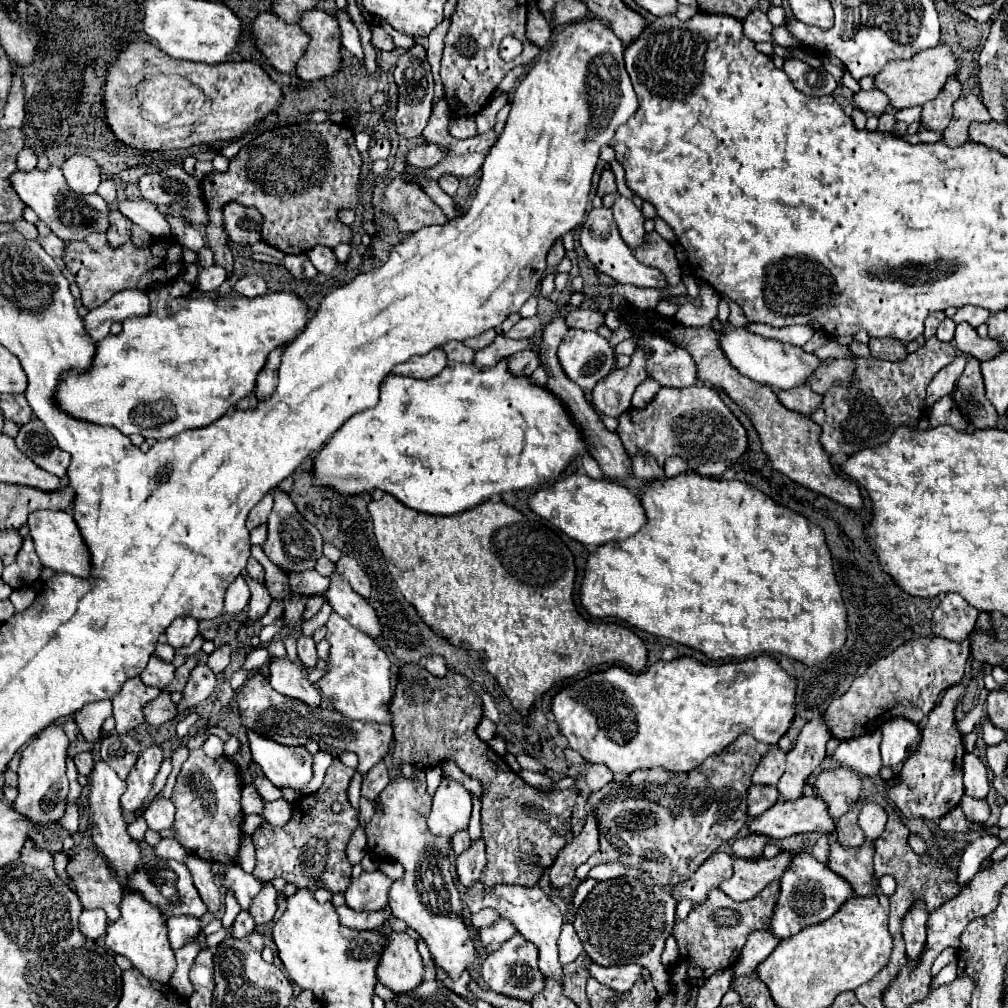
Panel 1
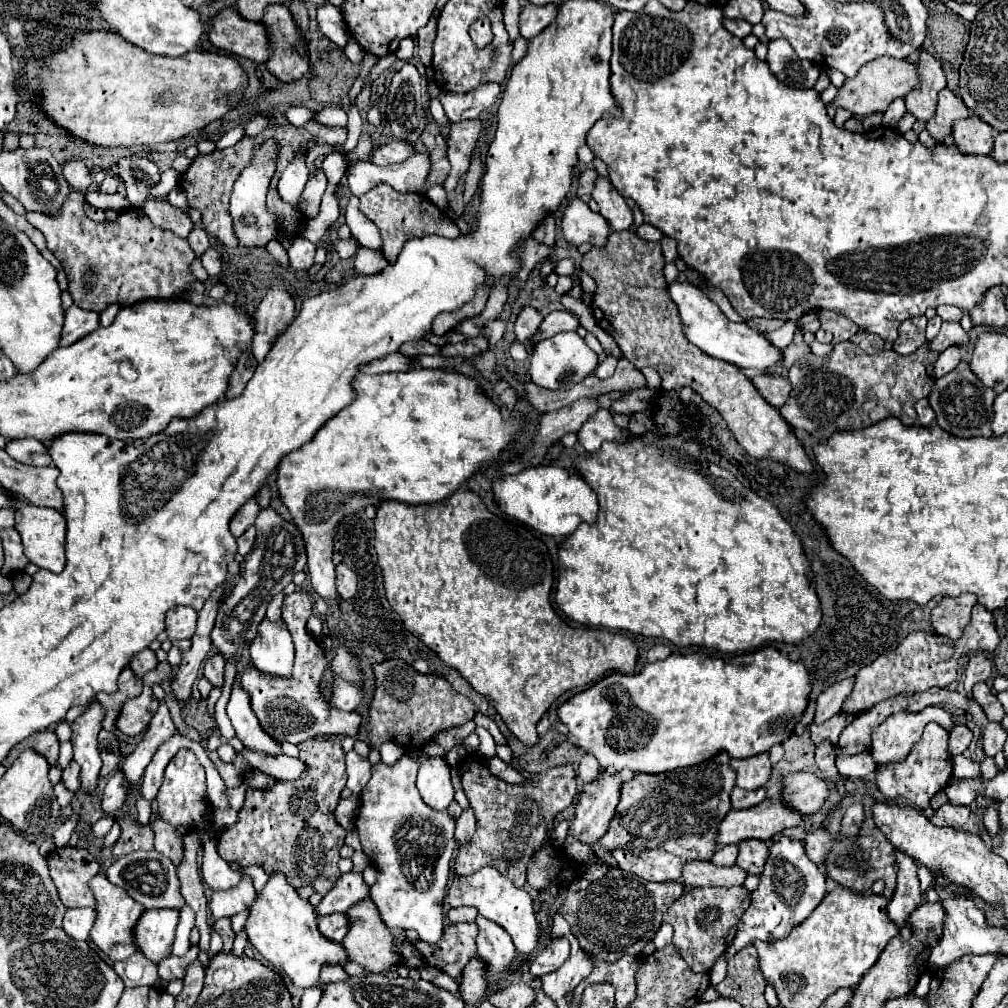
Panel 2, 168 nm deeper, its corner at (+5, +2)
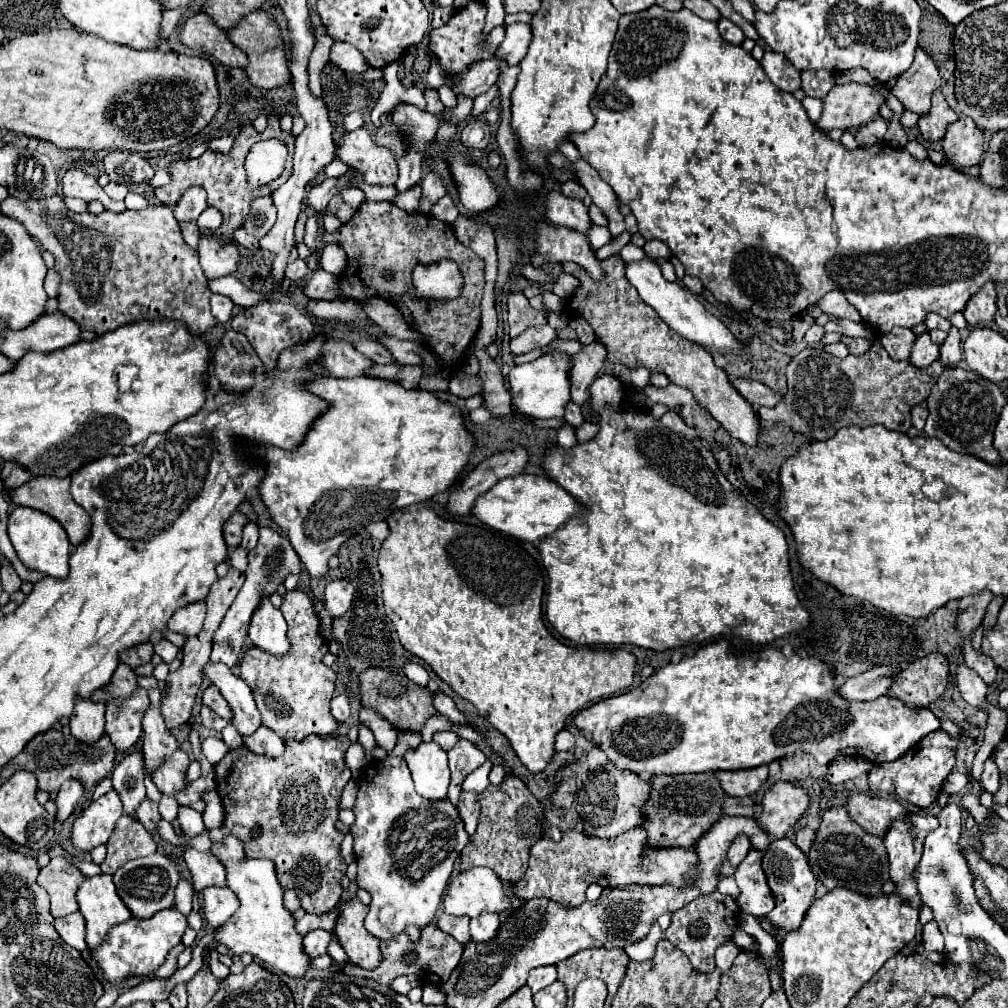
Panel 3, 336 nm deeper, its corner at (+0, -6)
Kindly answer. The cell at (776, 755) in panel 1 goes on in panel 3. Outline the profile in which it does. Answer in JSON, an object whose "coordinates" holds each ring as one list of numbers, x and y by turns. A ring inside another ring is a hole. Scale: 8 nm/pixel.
{"coordinates":[[768,766,716,772,716,778,720,780,720,786,728,796,750,796,766,782]]}

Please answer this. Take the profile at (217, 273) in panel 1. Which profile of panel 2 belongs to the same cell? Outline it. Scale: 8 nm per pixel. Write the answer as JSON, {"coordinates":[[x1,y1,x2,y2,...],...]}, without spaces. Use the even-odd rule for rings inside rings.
{"coordinates":[[209,248,203,256,201,256,201,262,203,262,203,268,207,270,209,278,215,278,219,272,221,272,221,256,217,250]]}

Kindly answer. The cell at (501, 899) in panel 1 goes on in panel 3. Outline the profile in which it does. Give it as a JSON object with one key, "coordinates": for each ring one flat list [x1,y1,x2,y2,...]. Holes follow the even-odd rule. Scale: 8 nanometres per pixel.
{"coordinates":[[476,866,452,878,442,900,442,908,452,916,476,918,482,910,496,914,508,912,512,910,512,904,500,878,490,868]]}

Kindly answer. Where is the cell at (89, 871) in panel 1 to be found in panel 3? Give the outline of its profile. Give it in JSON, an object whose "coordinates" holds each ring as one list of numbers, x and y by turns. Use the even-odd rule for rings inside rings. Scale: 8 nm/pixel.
{"coordinates":[[62,856,52,858,48,866,40,870,38,882,50,896,50,914,54,918,78,912,76,890,82,880,84,876,78,872,78,868,64,860]]}

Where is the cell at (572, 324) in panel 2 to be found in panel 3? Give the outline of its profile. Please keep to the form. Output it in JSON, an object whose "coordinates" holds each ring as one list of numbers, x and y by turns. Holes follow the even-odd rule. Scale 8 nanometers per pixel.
{"coordinates":[[548,324,536,326,536,328,532,326,532,328,524,330,520,336,510,340,510,350,512,350,512,354,524,354,524,352,530,352,534,348,544,348,554,338,556,338,556,330,550,328]]}

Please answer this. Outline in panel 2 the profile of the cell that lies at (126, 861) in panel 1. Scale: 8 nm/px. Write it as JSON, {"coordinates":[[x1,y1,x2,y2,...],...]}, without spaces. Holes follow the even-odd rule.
{"coordinates":[[93,700,89,704,89,710,71,724,73,728,71,742,75,750,73,760,81,766,79,792,89,796,93,796,99,786,99,770,103,766,97,750,97,734,101,730,101,720,103,720,103,708,99,706,97,700]]}

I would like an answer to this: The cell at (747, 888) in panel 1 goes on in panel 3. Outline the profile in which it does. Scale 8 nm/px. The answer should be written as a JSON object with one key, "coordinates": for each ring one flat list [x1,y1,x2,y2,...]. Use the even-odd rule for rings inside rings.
{"coordinates":[[632,828,616,838,592,838,584,832,564,830,562,840,554,842,550,838,540,838,530,850,530,862,524,876,510,886,510,894,530,900,530,898,550,898,564,908,576,908,584,902,584,892,590,884,600,884,602,888,622,888,630,884,672,884,680,886,686,872,696,864,694,850,656,850,648,846,648,836,640,828]]}

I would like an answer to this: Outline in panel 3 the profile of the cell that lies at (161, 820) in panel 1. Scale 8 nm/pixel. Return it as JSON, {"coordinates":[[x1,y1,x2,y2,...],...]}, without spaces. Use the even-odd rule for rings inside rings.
{"coordinates":[[148,706,144,720,142,720,142,732,144,732,144,760,148,772,152,772,156,766,162,764,162,758,172,754,178,748,176,738,166,730,164,720,160,716,160,710,154,706]]}

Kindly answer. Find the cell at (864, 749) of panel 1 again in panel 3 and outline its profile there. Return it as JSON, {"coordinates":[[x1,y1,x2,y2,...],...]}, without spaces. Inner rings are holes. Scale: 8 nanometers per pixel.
{"coordinates":[[988,758,984,762,984,772,982,772,982,788,990,794,996,794,996,790,1000,788,1000,776,998,776,998,768,994,764,992,758]]}

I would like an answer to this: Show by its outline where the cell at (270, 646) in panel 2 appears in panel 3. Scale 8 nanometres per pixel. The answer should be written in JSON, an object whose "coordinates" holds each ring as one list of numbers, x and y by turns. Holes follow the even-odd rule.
{"coordinates":[[264,596,260,600,256,614,252,614,248,638,258,648,262,648,274,656,284,656,290,648,288,638,286,638,286,620,282,618,280,610,270,604,268,596]]}

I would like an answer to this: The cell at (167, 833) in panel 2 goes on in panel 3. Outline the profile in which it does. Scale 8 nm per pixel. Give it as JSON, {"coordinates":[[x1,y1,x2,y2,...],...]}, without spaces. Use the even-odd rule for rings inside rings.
{"coordinates":[[144,798,144,802,140,802,140,806,136,808,136,818,144,824,144,828,158,840,158,830,156,824,160,820,160,812,158,812,158,804,150,798]]}

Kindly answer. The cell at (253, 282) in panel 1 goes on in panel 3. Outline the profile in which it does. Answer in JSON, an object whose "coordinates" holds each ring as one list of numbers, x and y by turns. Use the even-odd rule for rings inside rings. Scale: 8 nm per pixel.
{"coordinates":[[212,294,210,306,212,306,212,314,216,316,218,322,228,322,231,319,234,304,230,298,226,298,222,294]]}

